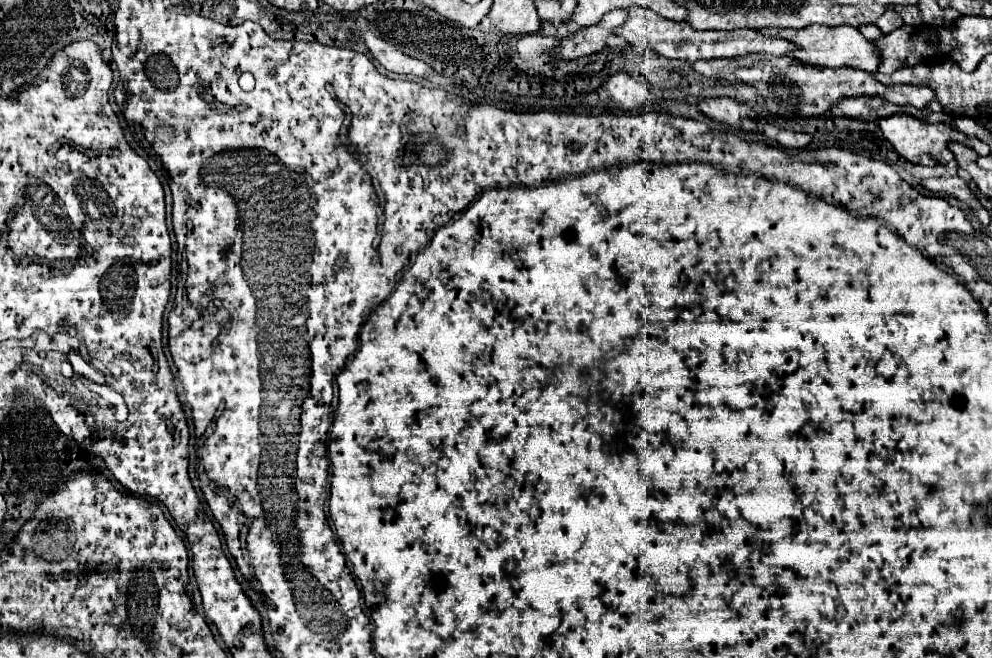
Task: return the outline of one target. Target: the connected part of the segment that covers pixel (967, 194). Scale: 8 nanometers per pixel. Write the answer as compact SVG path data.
M951 177L951 179L927 179L923 183L923 187L925 189L931 189L933 193L949 193L949 195L953 195L959 201L965 201L965 203L969 203L973 199L971 189L959 177Z

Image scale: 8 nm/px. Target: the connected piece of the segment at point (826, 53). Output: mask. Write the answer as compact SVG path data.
M809 25L789 33L791 41L797 43L801 49L791 53L791 57L797 57L805 63L813 63L813 65L823 65L823 67L855 67L855 69L863 69L863 71L871 71L875 73L879 63L881 63L881 51L875 47L875 43L867 41L857 27L851 25L837 25L837 27L829 27L829 25Z

